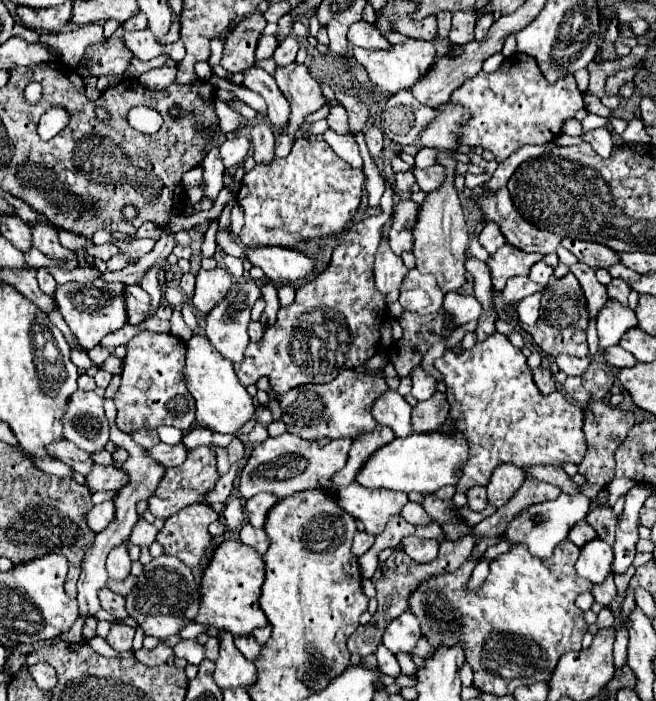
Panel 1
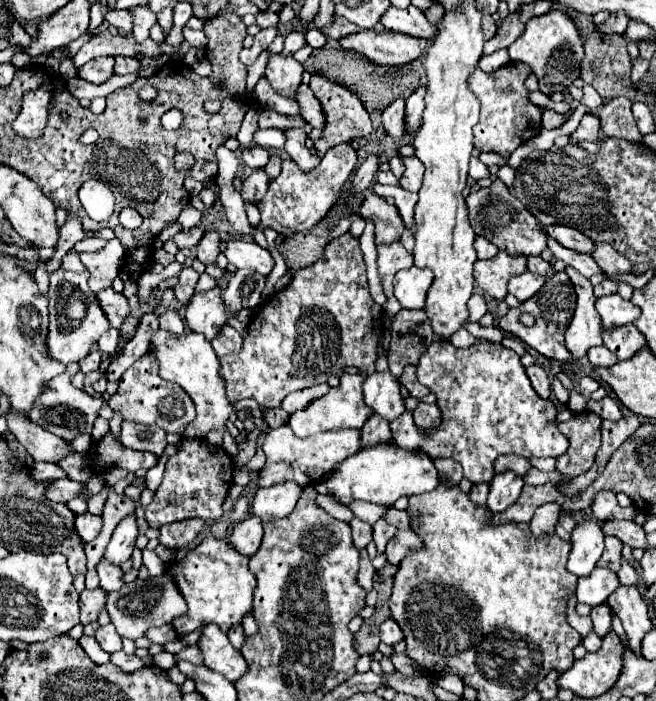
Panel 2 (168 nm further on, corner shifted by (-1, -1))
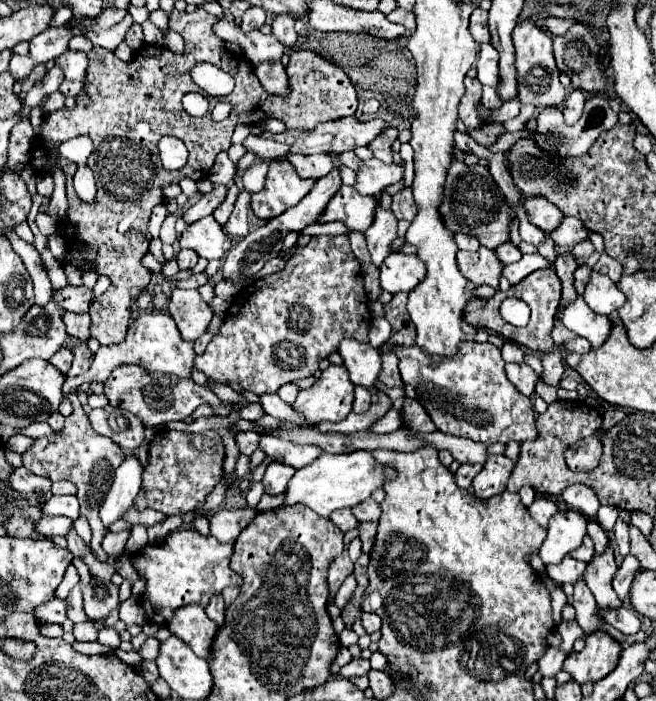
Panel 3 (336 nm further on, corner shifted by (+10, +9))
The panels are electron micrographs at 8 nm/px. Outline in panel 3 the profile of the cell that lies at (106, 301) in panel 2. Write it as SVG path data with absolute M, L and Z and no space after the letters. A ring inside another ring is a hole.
M67 285L59 293L55 293L55 299L59 305L63 305L65 311L87 313L91 307L91 301L93 301L93 289L89 289L85 285L81 285L81 287Z

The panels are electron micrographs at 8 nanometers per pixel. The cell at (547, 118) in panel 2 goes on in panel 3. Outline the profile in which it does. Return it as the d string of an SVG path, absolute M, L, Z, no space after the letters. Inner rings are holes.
M533 19L521 21L513 29L513 45L515 45L515 67L517 67L517 83L519 83L519 99L523 105L535 105L539 109L559 107L567 91L559 81L559 69L553 55L553 39L545 29L541 29Z

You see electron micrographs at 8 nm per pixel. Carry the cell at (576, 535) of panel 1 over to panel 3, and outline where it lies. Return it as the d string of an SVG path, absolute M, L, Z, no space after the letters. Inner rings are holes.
M537 497L537 499L533 501L533 505L529 507L531 517L533 517L539 525L543 525L545 529L547 529L549 519L551 519L557 511L559 511L559 509L557 509L557 505L555 505L551 499L545 499L545 497Z

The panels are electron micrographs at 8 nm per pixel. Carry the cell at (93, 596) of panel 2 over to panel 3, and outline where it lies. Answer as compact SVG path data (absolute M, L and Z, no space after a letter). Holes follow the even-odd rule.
M53 599L45 605L41 605L41 609L37 609L37 613L41 613L41 617L45 617L45 621L65 623L67 621L67 599Z

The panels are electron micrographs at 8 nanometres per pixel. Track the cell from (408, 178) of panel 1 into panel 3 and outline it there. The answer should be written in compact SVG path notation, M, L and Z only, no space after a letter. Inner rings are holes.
M389 127L389 129L385 129L385 131L369 145L369 149L371 149L373 155L375 155L375 159L381 159L381 161L385 161L385 163L393 161L391 143L397 139L397 135L399 135L399 129Z

